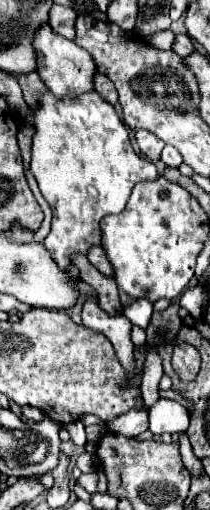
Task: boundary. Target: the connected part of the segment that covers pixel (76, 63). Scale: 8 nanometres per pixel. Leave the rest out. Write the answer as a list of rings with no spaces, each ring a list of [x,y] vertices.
[[[43,26],[39,30],[39,34],[35,34],[33,44],[37,50],[37,64],[39,64],[37,72],[55,98],[81,96],[81,94],[93,90],[93,78],[97,74],[97,66],[85,48],[79,48],[73,40],[67,40],[63,36],[59,38],[57,34],[51,32],[49,26]]]

